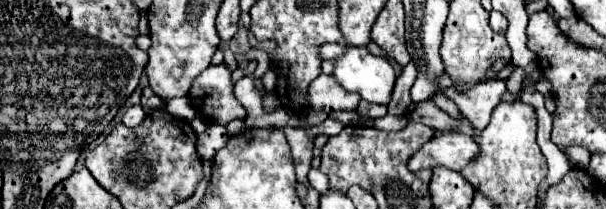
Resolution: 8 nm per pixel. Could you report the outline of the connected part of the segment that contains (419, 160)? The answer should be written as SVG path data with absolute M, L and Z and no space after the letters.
M449 132L441 136L433 136L421 150L417 150L407 168L411 172L423 170L423 168L435 168L445 166L449 170L463 170L471 158L477 154L477 142L471 136Z

